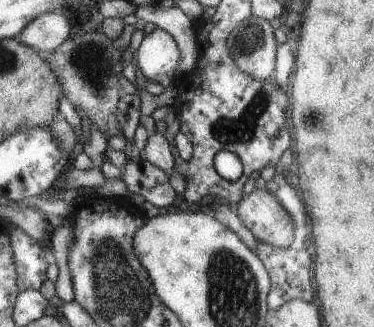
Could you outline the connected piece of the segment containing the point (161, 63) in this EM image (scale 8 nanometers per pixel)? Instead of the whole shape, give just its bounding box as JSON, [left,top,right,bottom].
[132,27,178,89]

